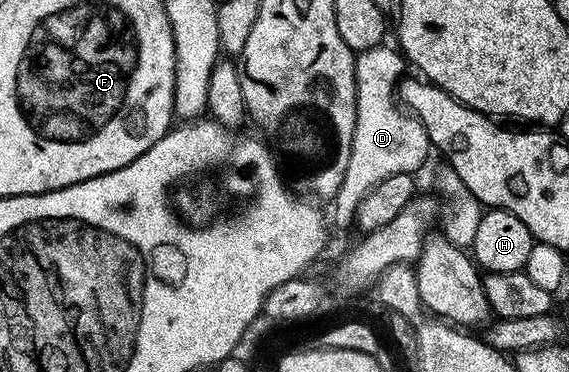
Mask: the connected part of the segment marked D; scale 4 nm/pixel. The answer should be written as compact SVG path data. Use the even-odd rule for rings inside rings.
M383 44L371 50L363 50L355 57L356 128L352 136L352 152L348 156L348 172L344 172L344 180L332 199L334 218L342 226L347 225L349 227L351 225L354 209L358 206L359 199L370 191L373 186L397 174L418 172L418 169L425 164L426 157L432 154L430 138L421 122L414 117L413 113L407 112L396 101L398 83L404 74L402 66L404 67L403 55L390 44Z

